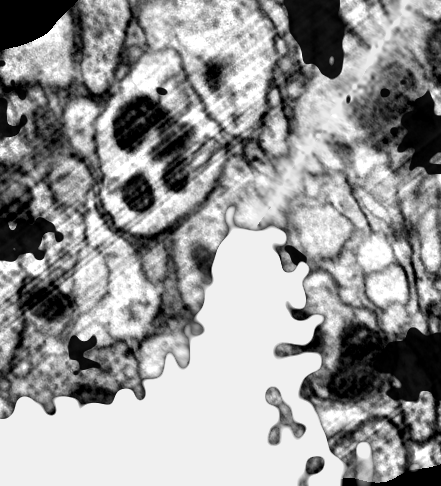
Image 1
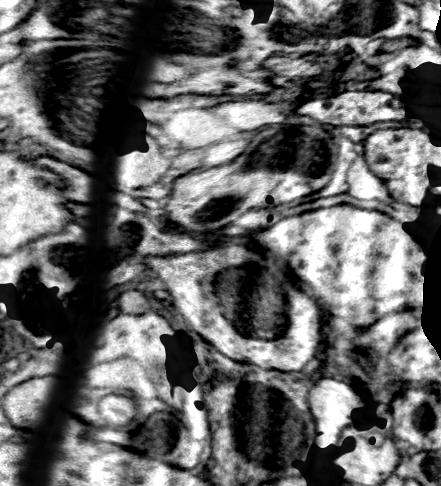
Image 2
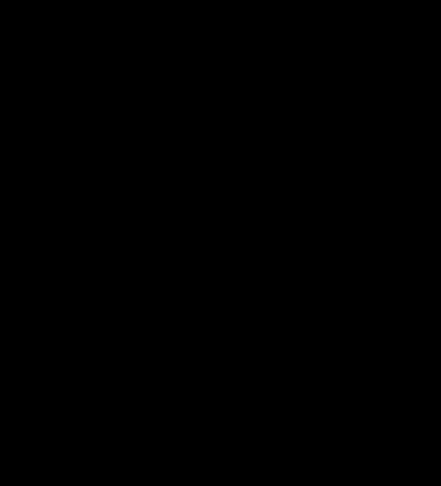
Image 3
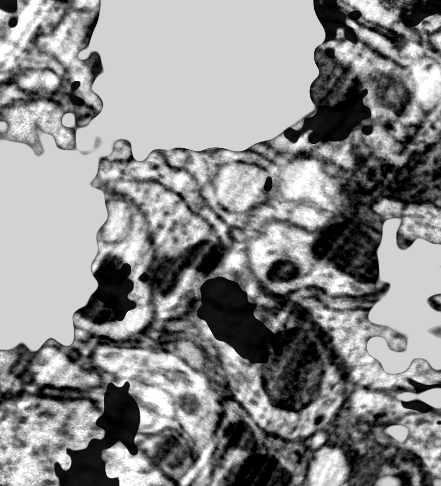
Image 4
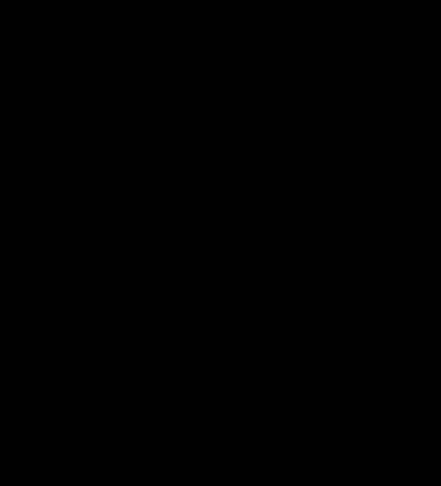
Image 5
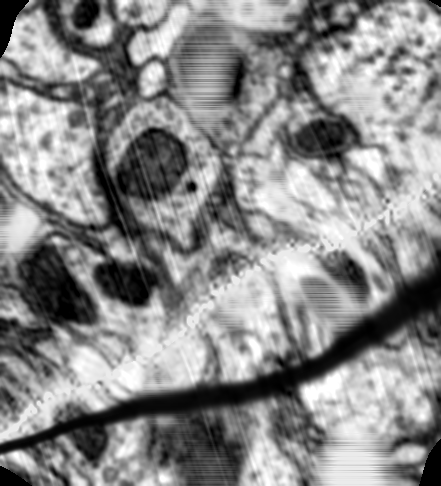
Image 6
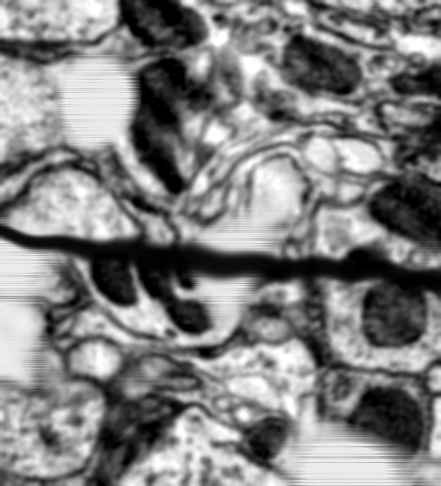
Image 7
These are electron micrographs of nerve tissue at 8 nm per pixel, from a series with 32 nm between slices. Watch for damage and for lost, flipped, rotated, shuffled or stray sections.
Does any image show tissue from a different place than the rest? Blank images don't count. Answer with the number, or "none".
none

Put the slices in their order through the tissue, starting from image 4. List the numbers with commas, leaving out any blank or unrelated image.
4, 2, 7, 6, 1

